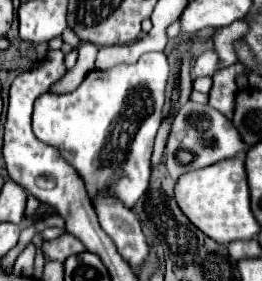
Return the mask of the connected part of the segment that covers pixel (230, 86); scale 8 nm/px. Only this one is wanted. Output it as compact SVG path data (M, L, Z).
M239 61L235 65L223 67L213 75L213 89L209 93L209 105L221 109L229 119L233 117L233 103L237 95L237 83L235 79L239 75L245 75L245 66Z

